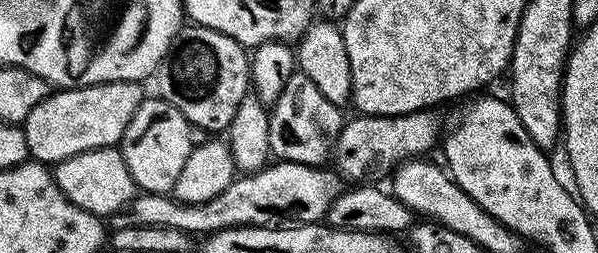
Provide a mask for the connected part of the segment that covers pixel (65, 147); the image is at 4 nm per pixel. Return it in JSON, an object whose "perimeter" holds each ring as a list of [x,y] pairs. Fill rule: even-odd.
{"perimeter":[[[95,83],[93,87],[53,90],[30,109],[22,124],[29,156],[37,163],[55,165],[78,153],[116,147],[130,117],[146,98],[142,88],[140,83]]]}

